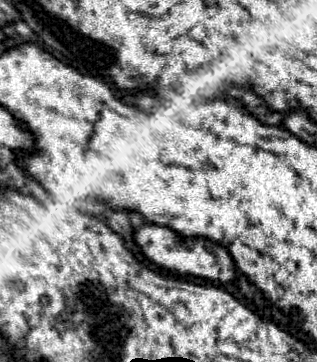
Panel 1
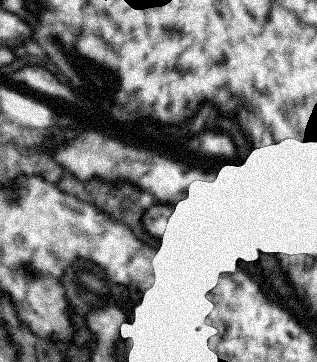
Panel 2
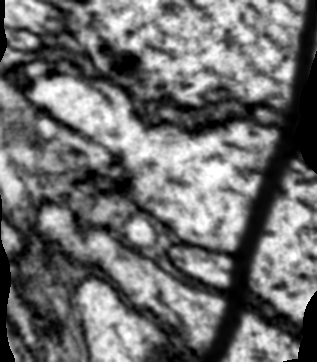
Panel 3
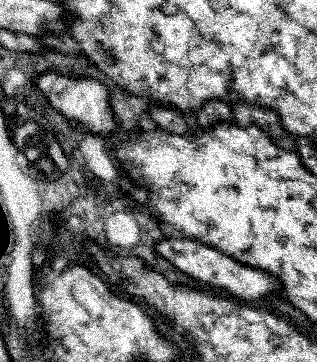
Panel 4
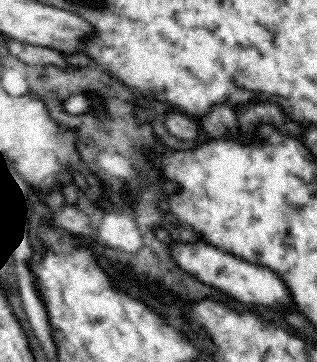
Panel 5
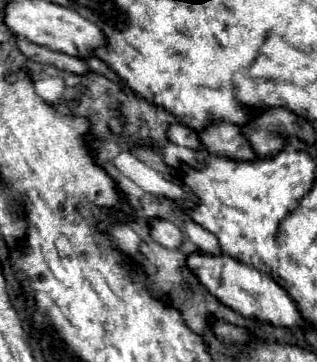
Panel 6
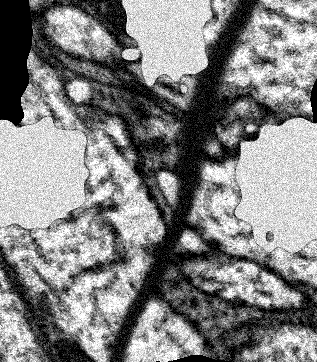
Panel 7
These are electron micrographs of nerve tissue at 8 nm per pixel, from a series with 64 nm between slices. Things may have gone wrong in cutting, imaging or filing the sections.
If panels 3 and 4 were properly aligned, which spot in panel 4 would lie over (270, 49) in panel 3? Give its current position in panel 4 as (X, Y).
(243, 41)

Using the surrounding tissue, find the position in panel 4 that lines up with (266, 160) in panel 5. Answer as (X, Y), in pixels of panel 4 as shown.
(265, 168)

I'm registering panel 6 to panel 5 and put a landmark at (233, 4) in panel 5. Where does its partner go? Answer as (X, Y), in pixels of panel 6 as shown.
(225, 1)

